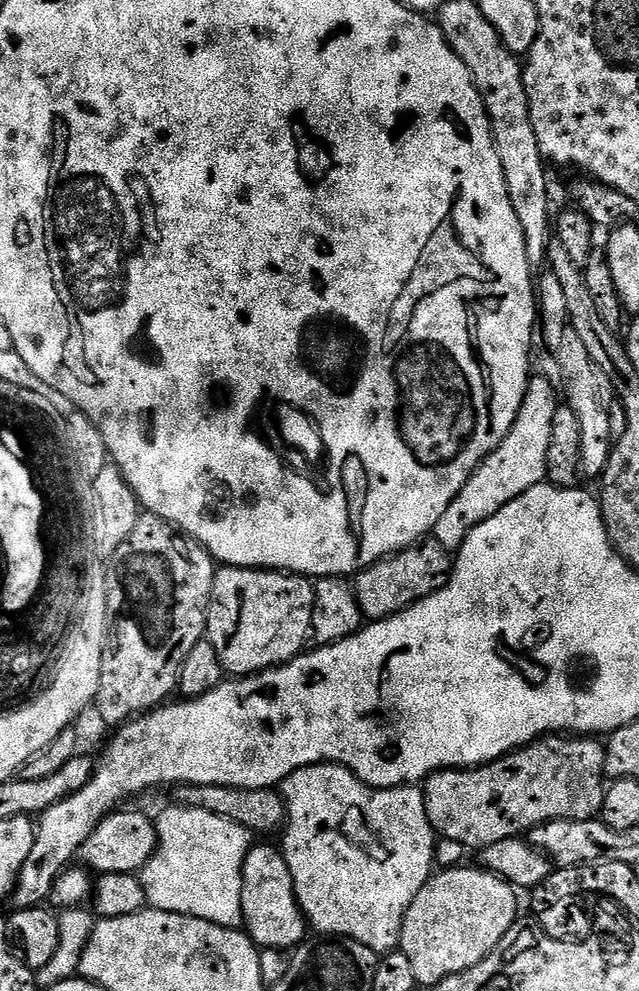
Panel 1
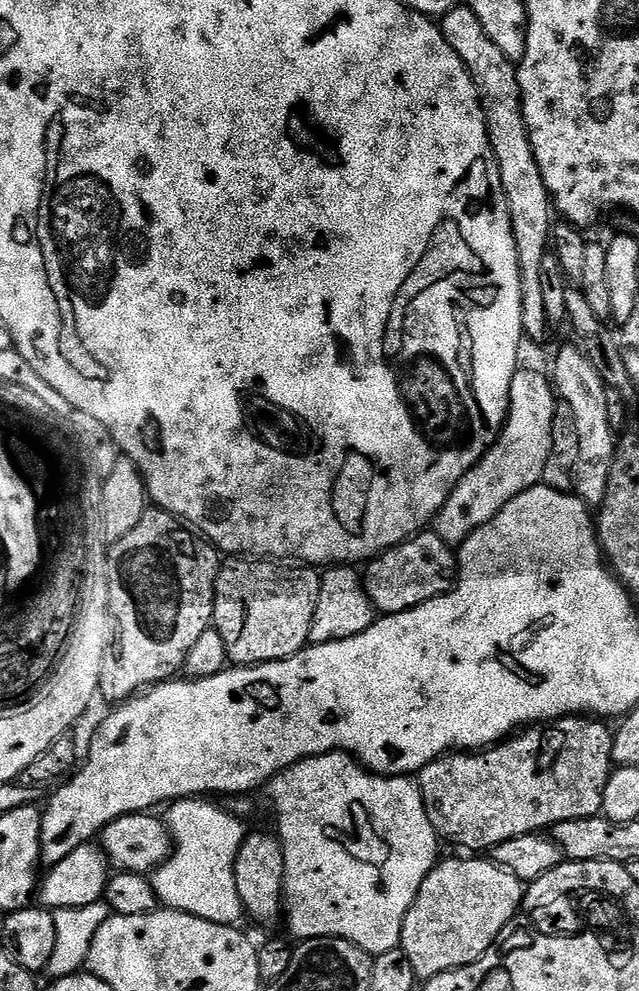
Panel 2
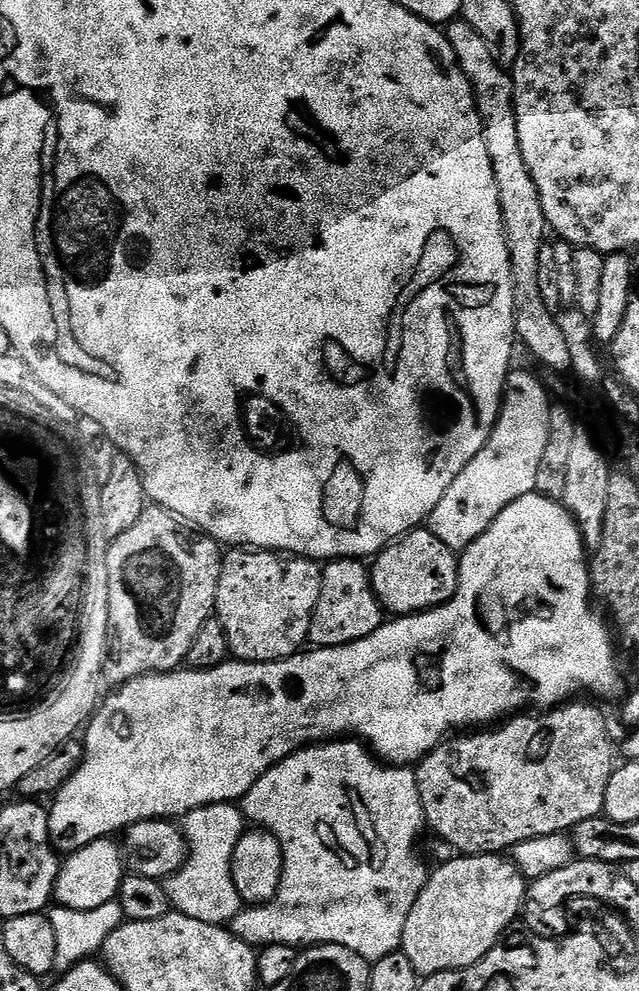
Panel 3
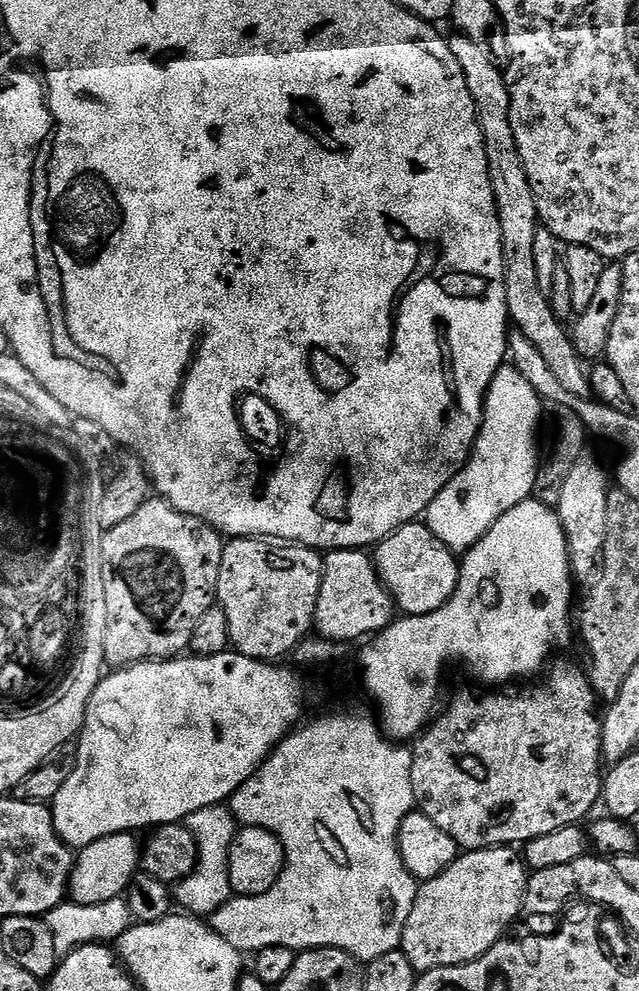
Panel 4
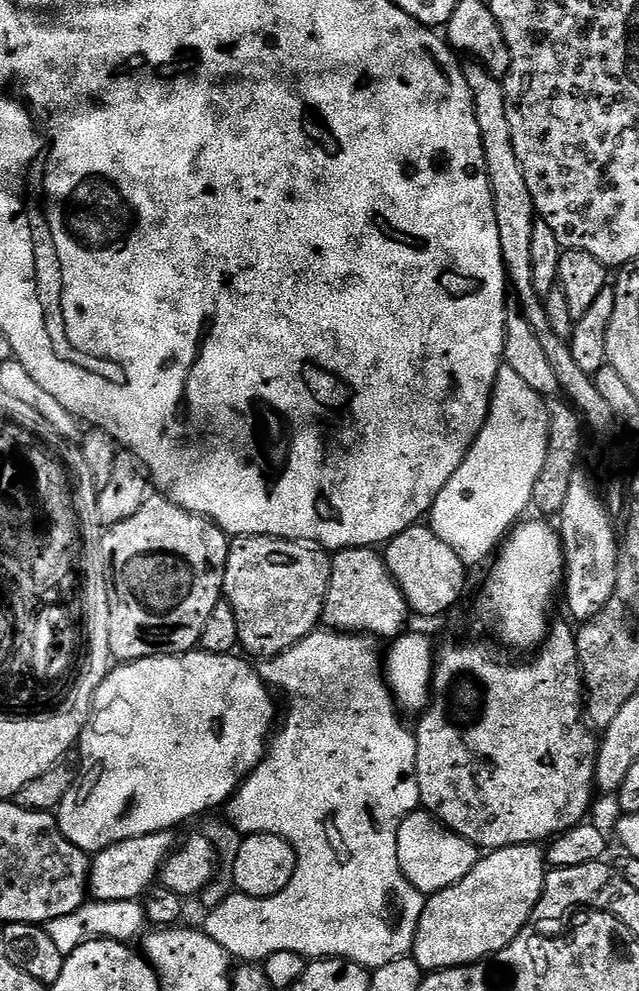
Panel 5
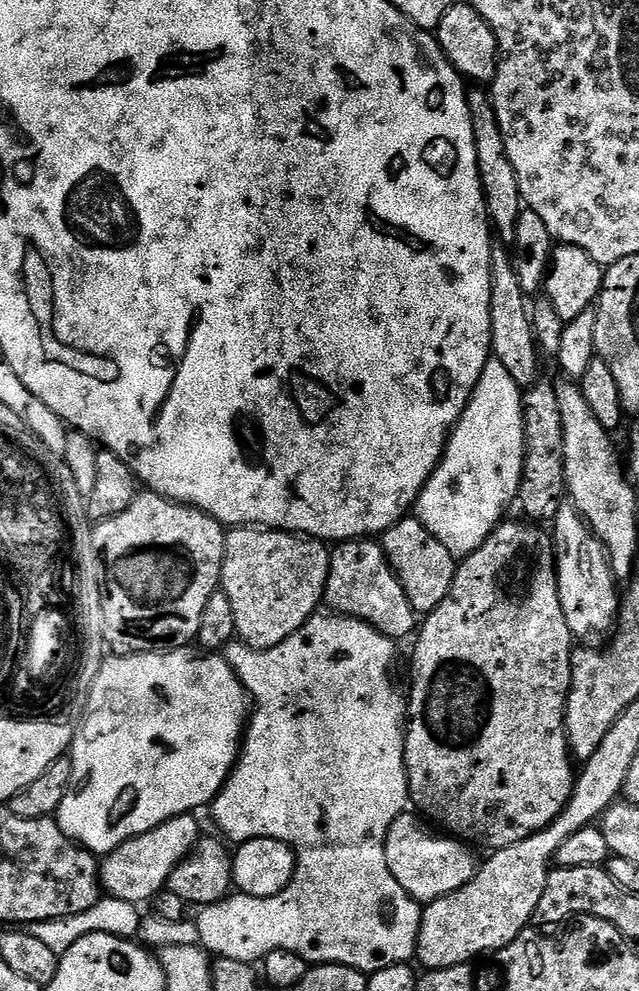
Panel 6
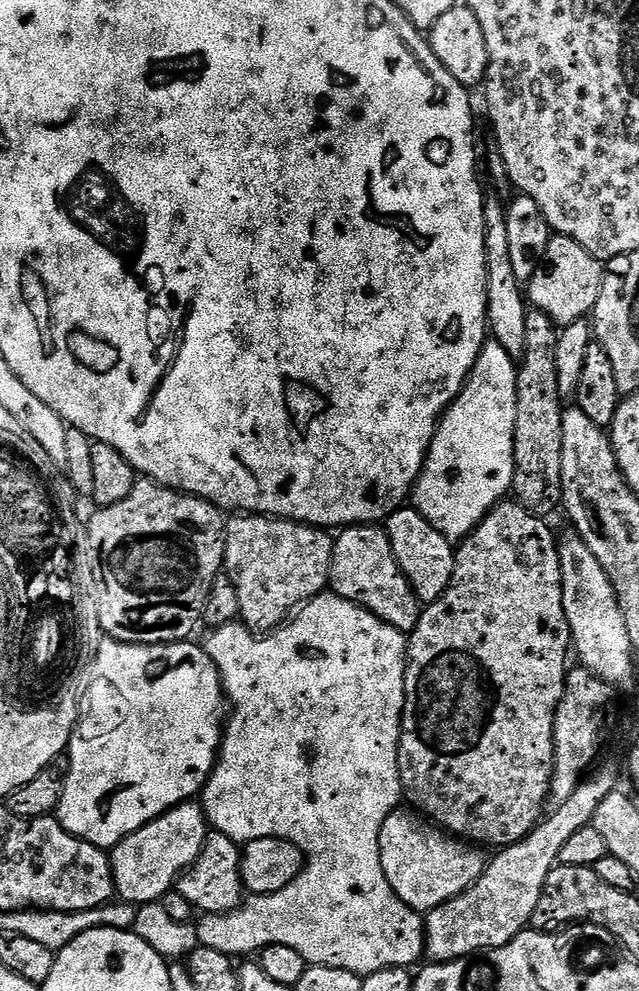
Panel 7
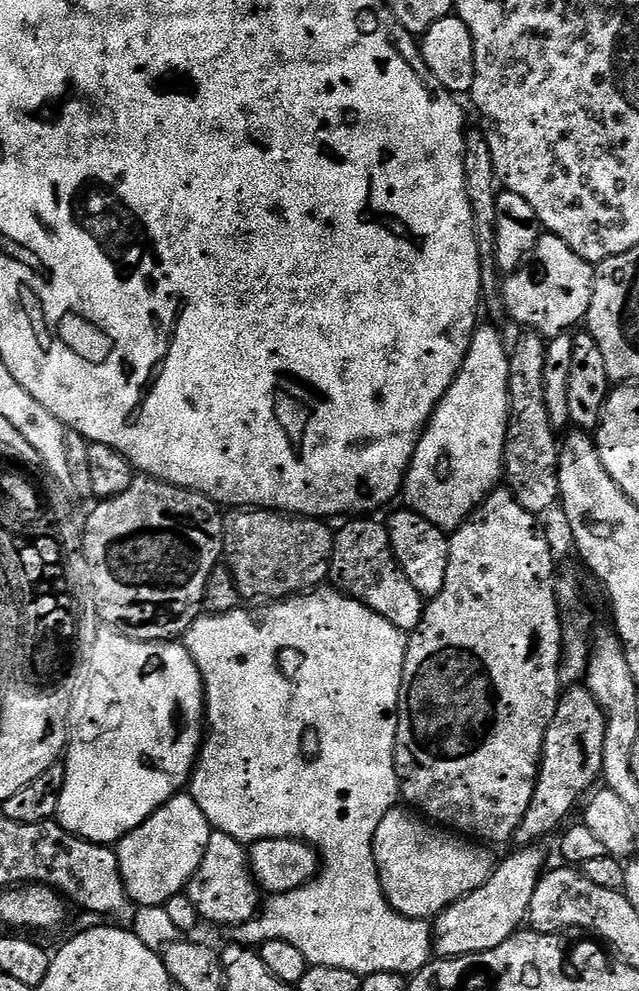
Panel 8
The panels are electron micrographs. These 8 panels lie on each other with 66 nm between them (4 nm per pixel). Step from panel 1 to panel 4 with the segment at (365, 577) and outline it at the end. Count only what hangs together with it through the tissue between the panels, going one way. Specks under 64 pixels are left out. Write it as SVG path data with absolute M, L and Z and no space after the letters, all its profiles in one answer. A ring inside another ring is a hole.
M413 522L403 524L396 532L381 540L374 548L376 573L384 584L384 589L392 596L393 605L401 608L404 616L425 616L434 610L438 610L454 594L454 590L460 581L461 561L457 553L451 552L440 540L428 529L427 523Z

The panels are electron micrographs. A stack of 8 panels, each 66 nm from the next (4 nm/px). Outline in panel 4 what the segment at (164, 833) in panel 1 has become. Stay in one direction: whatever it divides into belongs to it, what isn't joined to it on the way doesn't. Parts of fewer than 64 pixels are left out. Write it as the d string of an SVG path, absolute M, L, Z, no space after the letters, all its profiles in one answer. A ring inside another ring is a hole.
M215 804L209 808L203 808L188 817L186 826L194 834L198 846L198 858L196 869L185 880L181 880L174 888L174 900L180 904L185 913L197 918L210 918L223 904L229 903L232 891L232 873L228 866L228 860L232 857L232 843L238 831L236 818L232 814L231 807L224 804Z

